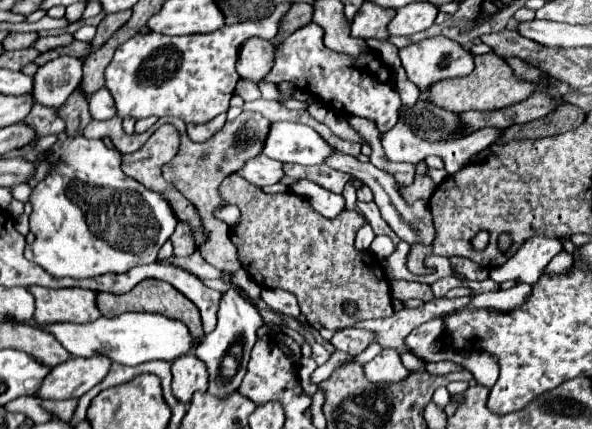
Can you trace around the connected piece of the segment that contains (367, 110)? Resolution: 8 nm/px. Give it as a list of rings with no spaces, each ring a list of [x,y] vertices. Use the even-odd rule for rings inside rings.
[[[307,24],[299,28],[283,44],[275,46],[275,64],[271,72],[263,78],[263,82],[289,82],[295,88],[307,90],[323,104],[331,106],[341,114],[345,112],[375,122],[381,136],[395,126],[401,108],[401,98],[393,84],[391,68],[385,66],[373,50],[361,52],[359,56],[329,50],[323,44],[323,30],[317,24]]]

